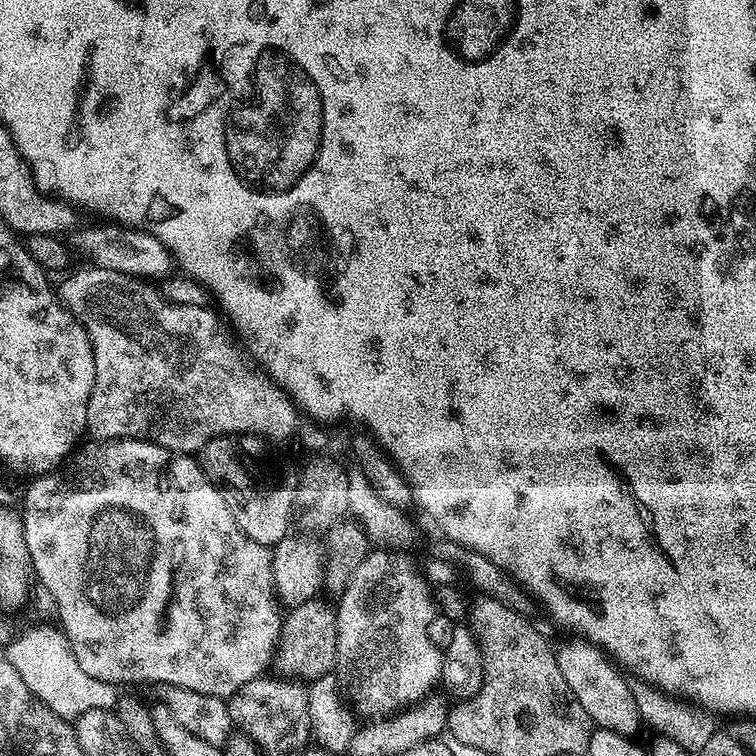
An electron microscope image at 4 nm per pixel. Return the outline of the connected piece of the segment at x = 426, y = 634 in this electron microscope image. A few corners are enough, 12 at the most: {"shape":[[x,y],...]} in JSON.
{"shape":[[377,547],[335,605],[334,675],[395,714],[444,675],[433,585]]}

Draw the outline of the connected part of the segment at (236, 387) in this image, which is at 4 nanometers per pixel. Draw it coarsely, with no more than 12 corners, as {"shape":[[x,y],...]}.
{"shape":[[69,271],[87,435],[196,454],[297,431],[211,307]]}

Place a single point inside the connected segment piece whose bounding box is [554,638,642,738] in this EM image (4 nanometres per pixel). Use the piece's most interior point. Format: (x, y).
(588, 672)

